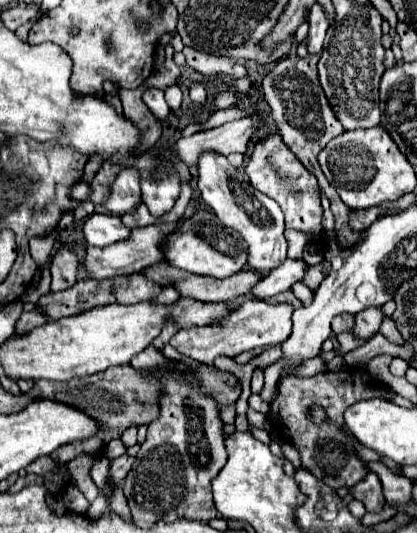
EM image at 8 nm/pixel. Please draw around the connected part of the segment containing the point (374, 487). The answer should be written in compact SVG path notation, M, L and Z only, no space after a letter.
M370 472L362 482L358 482L358 486L354 486L352 490L352 496L356 500L360 500L368 512L378 512L382 510L382 504L384 504L384 494L382 494L382 484L380 484L380 478Z

